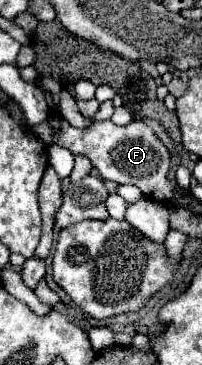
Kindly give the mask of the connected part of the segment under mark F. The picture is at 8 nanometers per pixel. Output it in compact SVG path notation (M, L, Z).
M64 120L56 142L58 146L68 148L72 154L86 154L104 180L138 186L144 196L156 202L168 202L176 194L176 184L168 180L170 152L144 122L136 120L128 126L116 126L112 120L106 120L96 122L90 128L74 128Z

